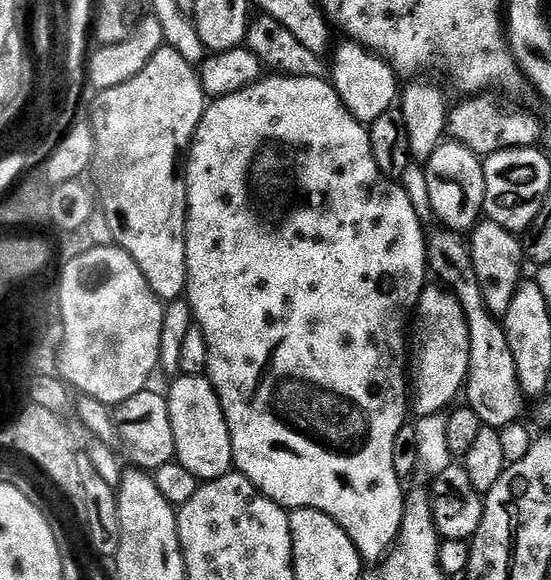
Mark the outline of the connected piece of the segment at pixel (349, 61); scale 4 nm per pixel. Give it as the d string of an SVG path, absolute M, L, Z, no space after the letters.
M345 39L345 42L334 48L333 53L333 77L331 84L333 90L339 95L339 99L351 111L351 115L362 125L368 127L373 121L394 108L399 101L399 85L397 87L398 74L392 64L380 53L358 44L353 39Z

